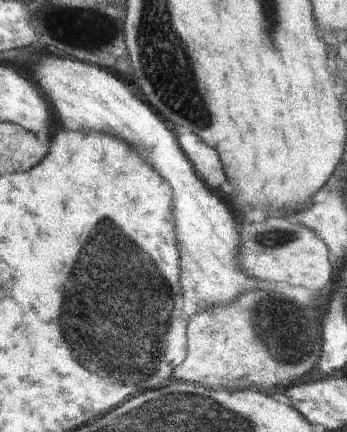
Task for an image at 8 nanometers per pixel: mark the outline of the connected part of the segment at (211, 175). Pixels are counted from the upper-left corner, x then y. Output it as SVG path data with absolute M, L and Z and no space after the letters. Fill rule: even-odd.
M183 134L179 138L179 146L192 162L195 172L203 182L211 188L219 189L219 186L225 182L225 172L223 172L219 154L213 148L199 142L197 136L193 134L187 134L187 136Z

